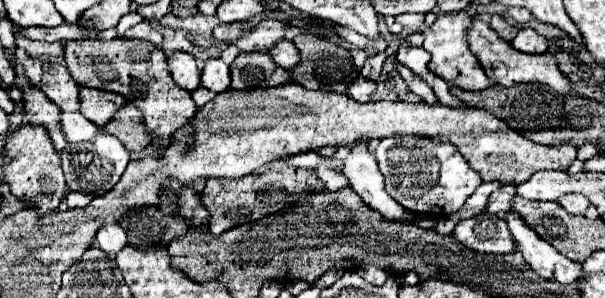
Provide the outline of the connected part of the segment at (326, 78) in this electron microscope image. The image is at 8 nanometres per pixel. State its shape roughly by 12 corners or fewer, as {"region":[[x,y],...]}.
{"region":[[301,33],[291,71],[305,89],[345,93],[359,77],[335,41]]}

